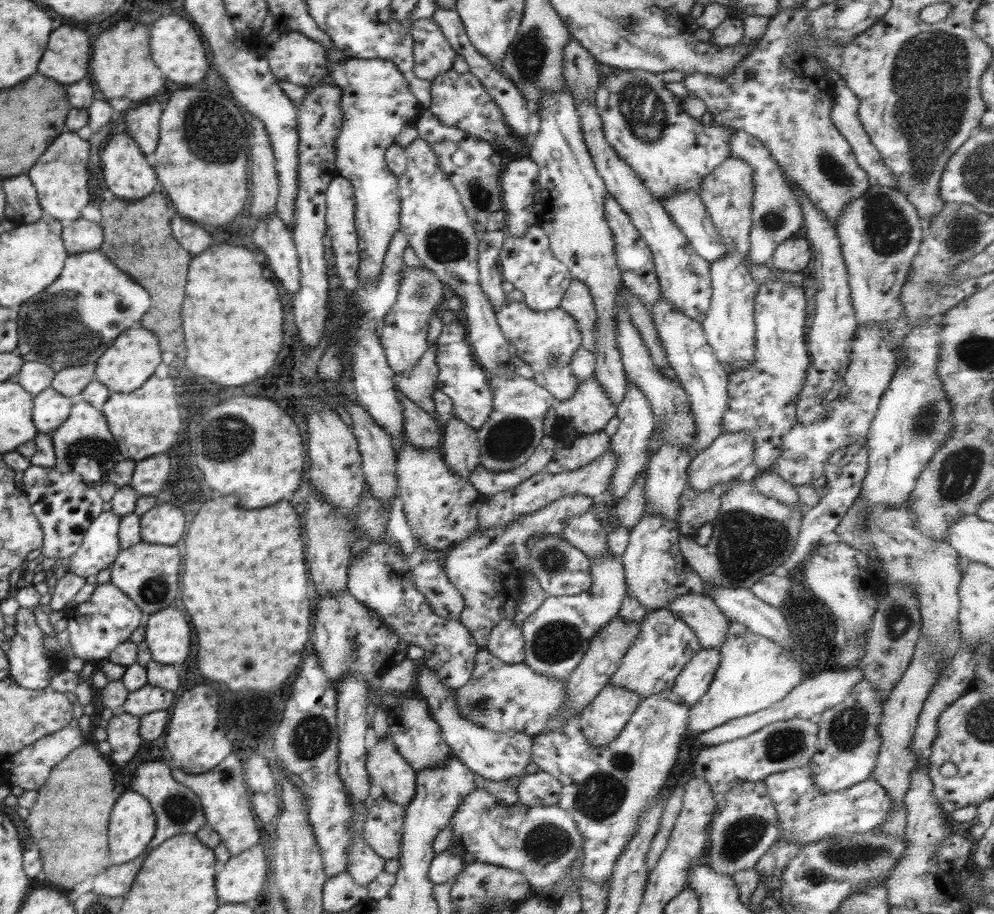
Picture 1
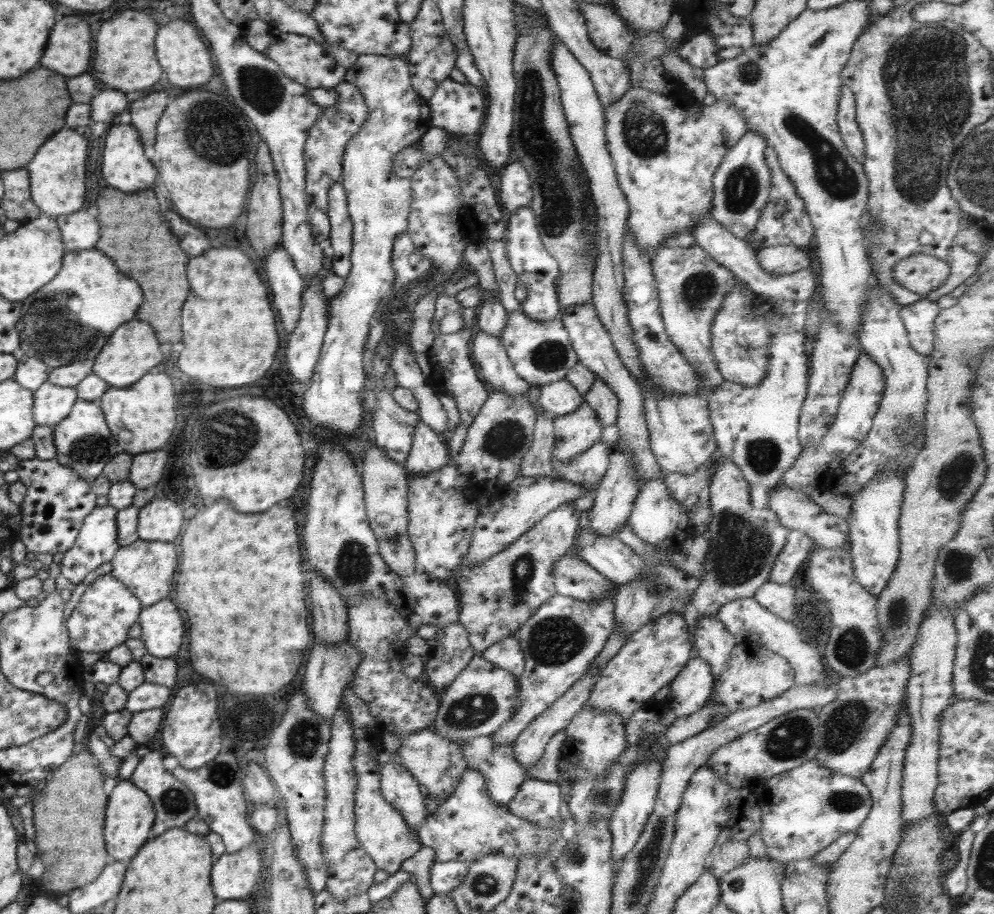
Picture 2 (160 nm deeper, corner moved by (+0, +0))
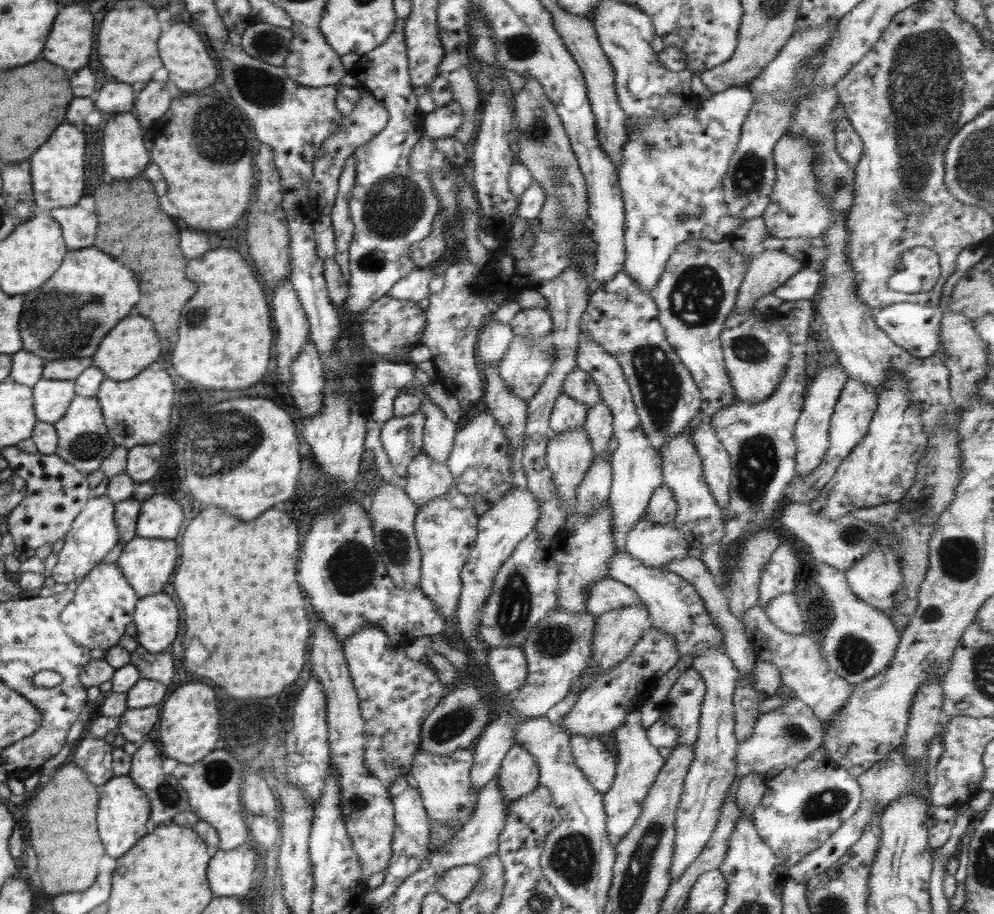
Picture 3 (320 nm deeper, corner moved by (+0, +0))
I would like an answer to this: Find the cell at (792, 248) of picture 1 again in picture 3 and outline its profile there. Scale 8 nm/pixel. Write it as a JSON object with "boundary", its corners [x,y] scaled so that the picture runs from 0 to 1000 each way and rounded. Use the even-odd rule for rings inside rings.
{"boundary":[[[769,274],[760,278],[753,287],[736,340],[760,338],[763,326],[779,319],[805,294],[805,286],[786,274]]]}

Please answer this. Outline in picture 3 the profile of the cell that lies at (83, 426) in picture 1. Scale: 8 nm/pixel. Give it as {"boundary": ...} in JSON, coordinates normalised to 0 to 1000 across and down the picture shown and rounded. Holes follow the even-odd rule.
{"boundary":[[[76,432],[61,460],[53,465],[58,476],[55,497],[69,505],[82,518],[101,513],[102,505],[115,492],[116,484],[105,465],[105,457],[99,437]]]}

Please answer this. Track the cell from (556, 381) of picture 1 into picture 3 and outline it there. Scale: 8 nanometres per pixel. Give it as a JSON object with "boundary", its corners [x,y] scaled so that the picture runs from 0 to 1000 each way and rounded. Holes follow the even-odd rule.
{"boundary":[[[563,431],[557,442],[552,460],[553,468],[559,475],[586,467],[589,464],[592,445],[580,438],[575,438],[570,431]]]}

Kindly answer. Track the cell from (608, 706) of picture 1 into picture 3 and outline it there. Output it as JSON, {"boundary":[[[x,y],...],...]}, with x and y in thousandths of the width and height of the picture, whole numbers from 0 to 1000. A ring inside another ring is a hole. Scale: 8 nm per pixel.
{"boundary":[[[573,803],[573,818],[579,838],[589,847],[590,853],[602,865],[608,869],[616,860],[621,827],[619,822],[614,823],[612,816],[604,811],[603,805],[586,805],[585,803]]]}

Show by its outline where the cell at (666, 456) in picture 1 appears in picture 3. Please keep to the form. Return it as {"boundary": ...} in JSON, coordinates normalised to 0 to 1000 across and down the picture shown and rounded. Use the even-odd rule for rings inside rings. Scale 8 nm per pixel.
{"boundary":[[[647,562],[631,586],[630,602],[648,619],[667,624],[675,613],[691,608],[694,600],[675,572],[660,573]]]}

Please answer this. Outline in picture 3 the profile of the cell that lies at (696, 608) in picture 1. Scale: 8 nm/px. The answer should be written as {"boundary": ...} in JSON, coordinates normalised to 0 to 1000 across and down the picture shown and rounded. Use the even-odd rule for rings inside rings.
{"boundary":[[[715,707],[709,714],[699,719],[695,730],[701,733],[709,746],[709,760],[705,770],[703,800],[701,811],[697,814],[699,825],[689,849],[686,871],[679,891],[679,921],[675,963],[690,954],[690,950],[702,939],[708,926],[718,912],[724,883],[730,873],[733,860],[741,849],[741,816],[743,812],[738,805],[739,779],[737,759],[743,735],[729,714],[728,707]]]}

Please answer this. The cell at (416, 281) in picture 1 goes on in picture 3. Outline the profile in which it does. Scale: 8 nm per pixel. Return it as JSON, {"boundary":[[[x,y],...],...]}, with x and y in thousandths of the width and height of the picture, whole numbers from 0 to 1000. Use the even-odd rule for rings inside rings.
{"boundary":[[[427,422],[422,423],[424,444],[423,451],[427,451],[426,492],[439,505],[449,507],[453,499],[460,476],[461,465],[449,456],[447,450],[437,442],[430,431]]]}

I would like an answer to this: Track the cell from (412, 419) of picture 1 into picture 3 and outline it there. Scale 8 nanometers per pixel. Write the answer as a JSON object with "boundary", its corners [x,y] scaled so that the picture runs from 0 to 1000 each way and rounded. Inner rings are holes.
{"boundary":[[[428,492],[410,509],[408,542],[421,555],[449,542],[458,528],[449,507],[435,503]]]}

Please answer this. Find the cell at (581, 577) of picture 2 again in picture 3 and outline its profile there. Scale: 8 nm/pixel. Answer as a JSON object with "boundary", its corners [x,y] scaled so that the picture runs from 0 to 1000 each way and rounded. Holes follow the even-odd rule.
{"boundary":[[[609,630],[591,642],[593,643],[590,655],[591,670],[599,674],[630,665],[635,661],[645,661],[646,658],[633,641],[614,630]]]}

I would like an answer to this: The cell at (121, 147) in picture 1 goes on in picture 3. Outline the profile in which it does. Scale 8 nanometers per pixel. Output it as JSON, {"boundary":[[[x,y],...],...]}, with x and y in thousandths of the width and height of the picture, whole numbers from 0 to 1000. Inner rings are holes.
{"boundary":[[[132,123],[117,124],[107,133],[103,173],[106,188],[115,197],[135,195],[147,184],[147,177],[151,177],[145,160],[145,144],[138,127]]]}

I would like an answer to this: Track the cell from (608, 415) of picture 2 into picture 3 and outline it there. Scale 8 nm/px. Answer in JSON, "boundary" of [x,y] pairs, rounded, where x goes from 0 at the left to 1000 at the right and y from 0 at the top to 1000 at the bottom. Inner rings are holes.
{"boundary":[[[606,435],[598,442],[596,447],[592,447],[588,468],[592,474],[599,499],[614,500],[611,498],[611,490],[614,479],[617,478],[617,456],[612,442]]]}

